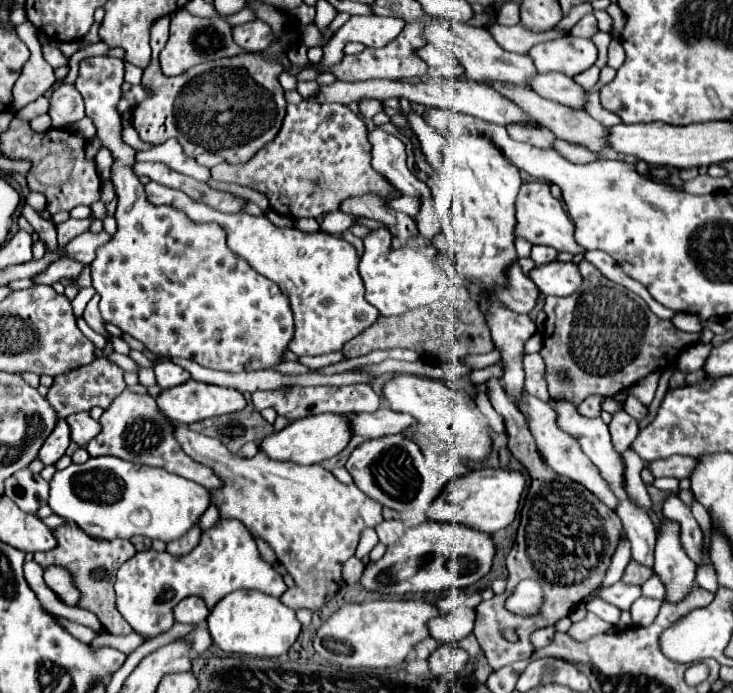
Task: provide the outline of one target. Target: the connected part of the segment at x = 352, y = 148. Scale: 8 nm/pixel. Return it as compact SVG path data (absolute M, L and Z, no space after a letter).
M298 103L298 105L286 107L286 117L284 117L282 127L276 133L274 141L268 143L258 153L254 153L252 159L248 159L244 165L220 163L220 165L214 165L210 171L212 171L212 179L216 179L216 181L246 185L250 189L264 193L270 201L270 207L280 215L286 215L292 219L298 219L298 217L318 219L326 213L338 211L342 201L348 197L378 195L380 199L390 199L396 193L396 187L386 177L380 177L380 173L376 173L376 169L372 169L370 159L372 159L372 145L368 145L366 125L346 105Z

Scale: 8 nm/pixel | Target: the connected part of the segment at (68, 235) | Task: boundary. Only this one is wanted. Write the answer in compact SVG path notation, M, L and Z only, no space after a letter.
M93 217L83 220L70 218L67 221L58 224L56 228L59 247L64 249L68 242L70 242L74 237L88 231L94 220Z

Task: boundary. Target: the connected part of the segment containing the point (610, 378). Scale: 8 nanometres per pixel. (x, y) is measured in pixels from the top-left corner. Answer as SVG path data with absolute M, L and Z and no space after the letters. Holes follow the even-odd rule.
M580 261L578 267L584 277L580 291L576 291L570 297L546 297L546 305L544 305L548 317L542 329L544 347L540 349L540 355L546 361L546 381L548 381L550 397L580 403L588 395L616 395L622 389L632 387L652 371L670 367L676 361L676 355L684 347L694 345L698 341L696 333L680 331L670 321L658 319L636 293L606 279L592 263ZM558 369L568 369L572 373L572 385L556 381Z

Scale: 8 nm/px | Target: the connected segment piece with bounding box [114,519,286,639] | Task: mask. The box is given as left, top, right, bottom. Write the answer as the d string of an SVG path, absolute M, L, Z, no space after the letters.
M218 519L216 525L202 533L200 543L186 555L176 557L168 551L158 553L154 549L136 553L118 569L114 587L118 611L132 629L146 639L168 631L174 625L172 609L190 595L202 597L212 609L220 599L238 589L256 589L272 597L280 597L286 591L282 575L260 557L252 533L248 533L248 529L244 529L244 525L236 519Z

